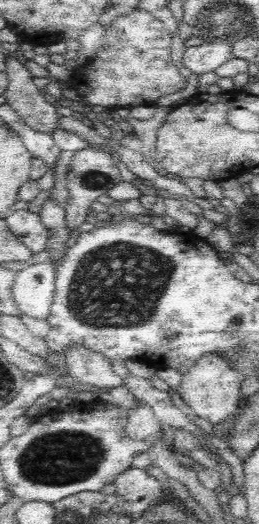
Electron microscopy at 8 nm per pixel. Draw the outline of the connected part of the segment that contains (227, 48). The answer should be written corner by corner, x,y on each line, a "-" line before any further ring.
217,36
214,40
218,41
216,45
204,44
200,47
187,48
182,59
182,66
192,75
215,73
220,66
231,59
231,41
220,41

